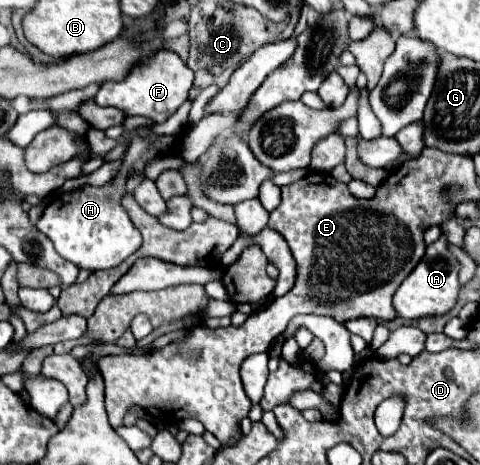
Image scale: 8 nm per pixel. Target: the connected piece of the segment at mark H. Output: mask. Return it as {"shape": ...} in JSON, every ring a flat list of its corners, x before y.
{"shape":[[135,138,127,150,127,160,119,176,109,186,75,188,75,192,63,192,49,202,49,206,43,210,35,226,39,226,39,230,45,236,49,236,49,240,55,244,55,250,63,258,71,260,79,268,107,270,119,266,125,258,129,258,133,252,141,248,141,232,129,220,127,212,123,212,125,208,121,206,121,196,125,194,125,180,127,180,125,174,129,164,135,158,139,158,145,150,147,150,147,140]]}

